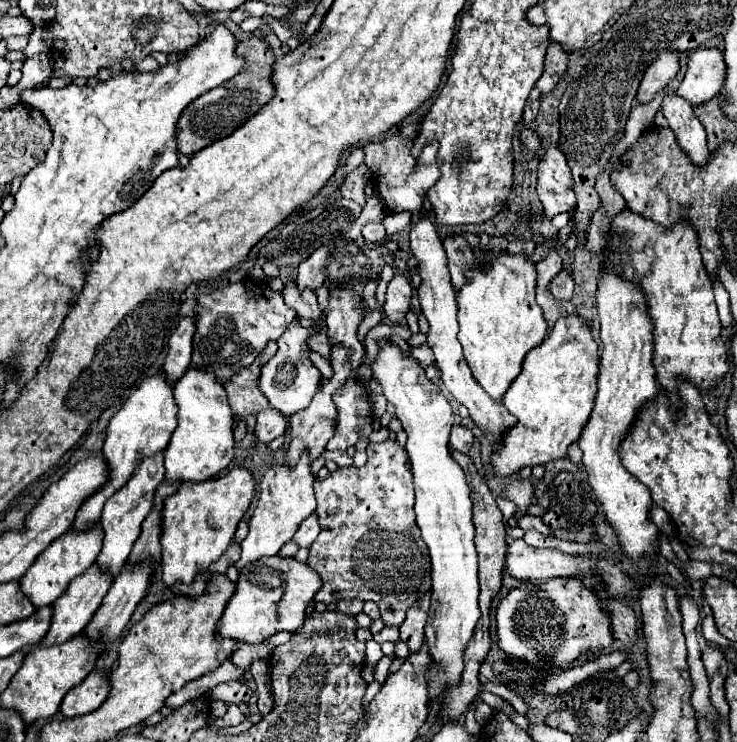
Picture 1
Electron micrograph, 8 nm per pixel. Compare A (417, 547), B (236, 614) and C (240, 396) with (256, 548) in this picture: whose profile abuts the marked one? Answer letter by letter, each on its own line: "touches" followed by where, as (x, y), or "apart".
A: touches (314, 495)
B: touches (258, 560)
C: apart

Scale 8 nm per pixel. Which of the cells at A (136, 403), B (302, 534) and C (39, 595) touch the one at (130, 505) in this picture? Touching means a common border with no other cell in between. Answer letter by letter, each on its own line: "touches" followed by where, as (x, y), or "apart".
A: touches (127, 481)
B: apart
C: touches (101, 541)

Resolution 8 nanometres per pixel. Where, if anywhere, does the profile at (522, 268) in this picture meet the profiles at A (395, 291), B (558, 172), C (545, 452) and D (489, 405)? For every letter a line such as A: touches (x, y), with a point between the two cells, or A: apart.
A: apart
B: apart
C: touches (521, 366)
D: touches (465, 357)

